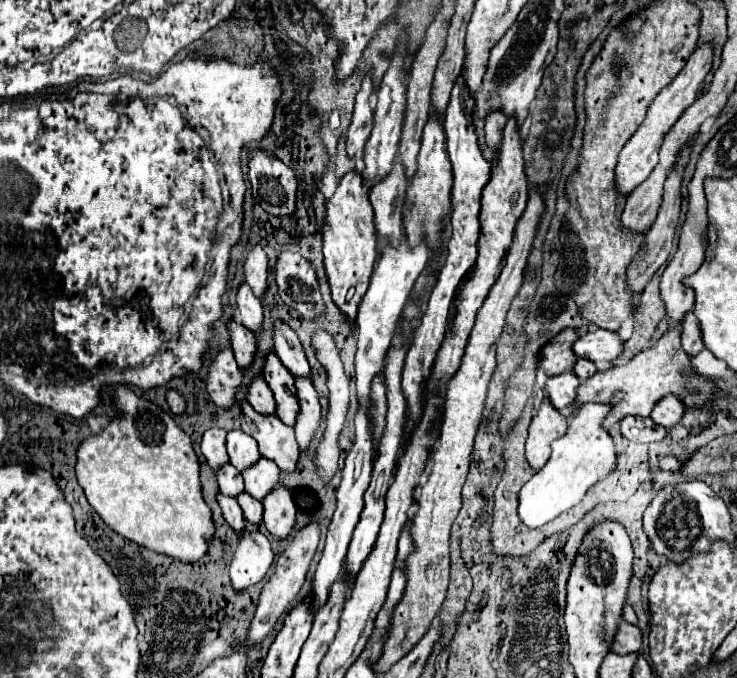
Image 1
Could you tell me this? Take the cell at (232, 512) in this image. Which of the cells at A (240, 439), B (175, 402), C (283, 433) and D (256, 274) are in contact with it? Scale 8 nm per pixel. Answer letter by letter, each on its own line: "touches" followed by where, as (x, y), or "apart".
A: apart
B: apart
C: apart
D: apart

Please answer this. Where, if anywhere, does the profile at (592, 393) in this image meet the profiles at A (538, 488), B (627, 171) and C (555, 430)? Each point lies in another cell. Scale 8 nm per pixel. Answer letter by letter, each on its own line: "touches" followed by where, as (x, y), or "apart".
A: touches (605, 401)
B: apart
C: apart

